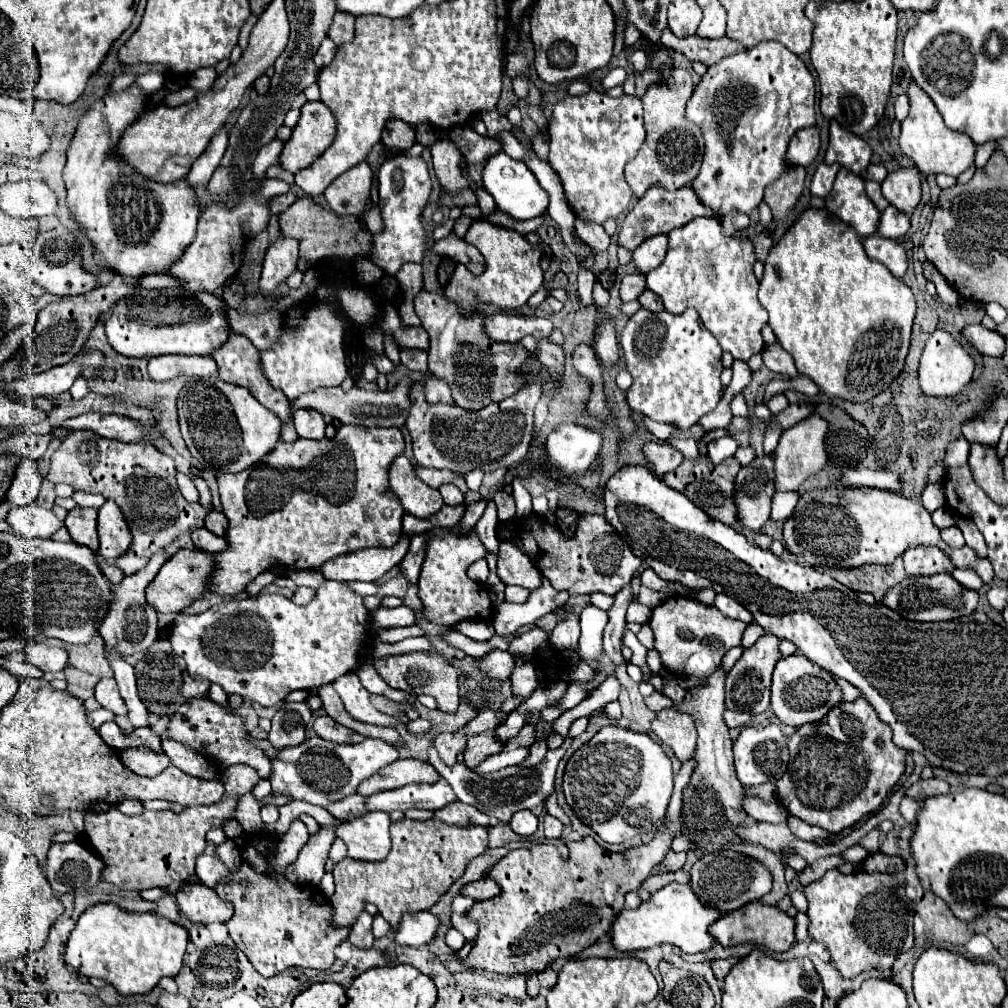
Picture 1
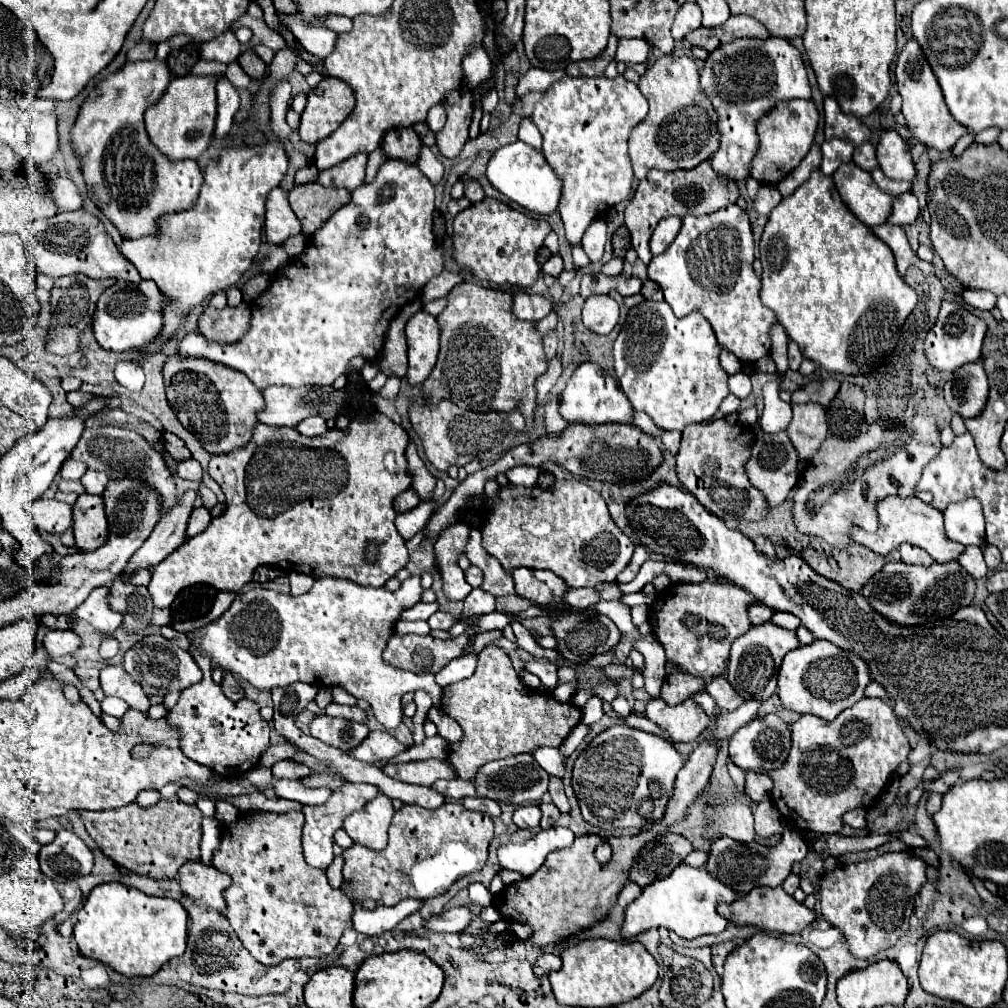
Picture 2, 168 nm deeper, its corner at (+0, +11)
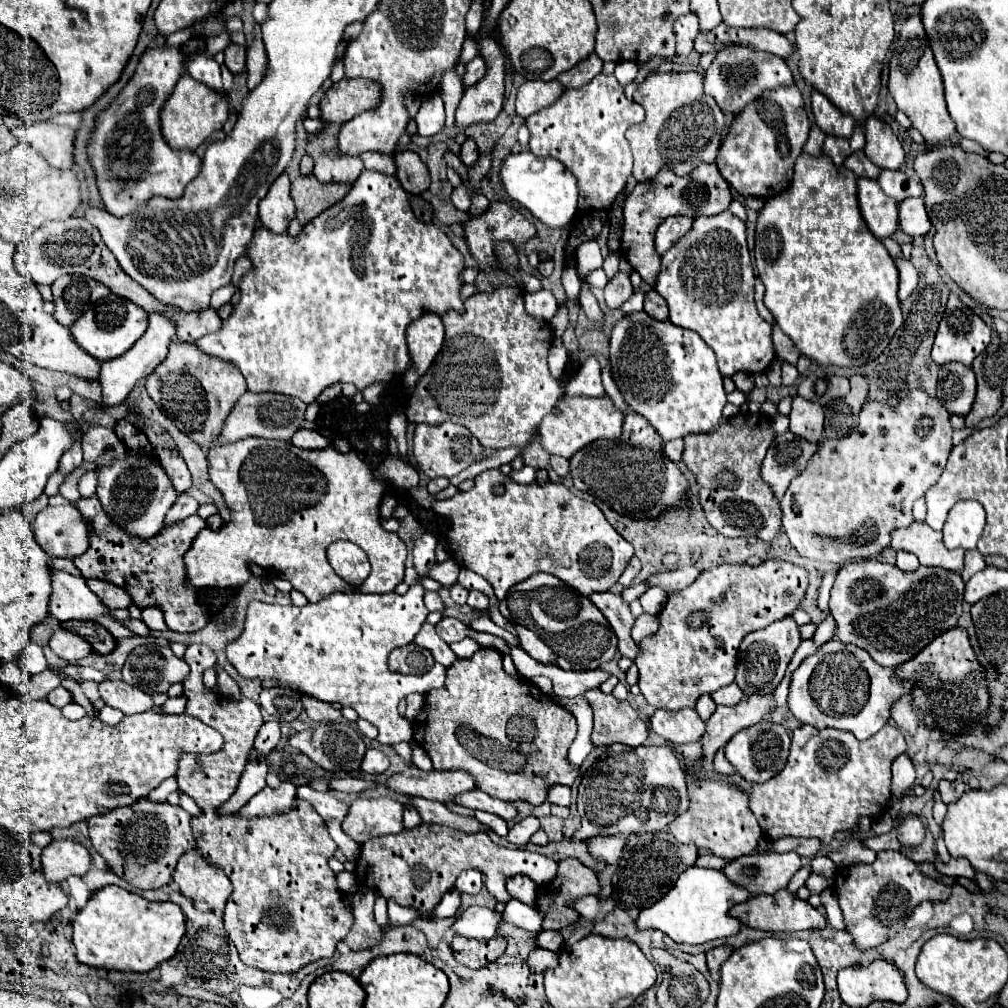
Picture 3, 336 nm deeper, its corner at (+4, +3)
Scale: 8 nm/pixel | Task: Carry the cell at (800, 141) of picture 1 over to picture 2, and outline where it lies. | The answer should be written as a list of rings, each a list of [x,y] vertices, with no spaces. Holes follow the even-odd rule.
[[[788,101],[786,105],[778,105],[774,113],[770,113],[770,119],[762,119],[758,123],[758,137],[760,137],[760,149],[758,157],[754,157],[752,165],[752,177],[760,183],[778,183],[782,181],[792,169],[798,167],[798,163],[806,157],[814,143],[818,127],[818,111],[812,101]]]

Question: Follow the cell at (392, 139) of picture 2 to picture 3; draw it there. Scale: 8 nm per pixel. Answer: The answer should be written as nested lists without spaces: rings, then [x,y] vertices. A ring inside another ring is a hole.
[[[402,151],[402,153],[396,153],[394,157],[396,157],[400,185],[412,195],[422,195],[430,185],[430,175],[426,165],[412,151]]]

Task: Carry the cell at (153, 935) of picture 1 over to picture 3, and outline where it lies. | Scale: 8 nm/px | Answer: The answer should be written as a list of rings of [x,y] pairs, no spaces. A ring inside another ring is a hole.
[[[120,887],[96,891],[86,907],[76,913],[72,925],[76,957],[80,963],[136,973],[146,973],[174,957],[180,939],[184,937],[184,913],[176,903],[152,903]]]

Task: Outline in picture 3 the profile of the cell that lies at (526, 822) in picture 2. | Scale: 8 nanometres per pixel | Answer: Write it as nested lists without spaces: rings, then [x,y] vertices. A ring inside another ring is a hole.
[[[526,817],[522,821],[518,821],[506,835],[506,839],[514,845],[526,845],[530,841],[530,837],[540,829],[540,823],[536,817]]]

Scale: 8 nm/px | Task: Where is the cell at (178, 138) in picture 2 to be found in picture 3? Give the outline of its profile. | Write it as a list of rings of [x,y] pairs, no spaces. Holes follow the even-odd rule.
[[[188,73],[176,83],[170,99],[162,109],[162,135],[176,149],[196,149],[214,131],[220,131],[229,117],[228,94],[218,93],[192,79]]]

